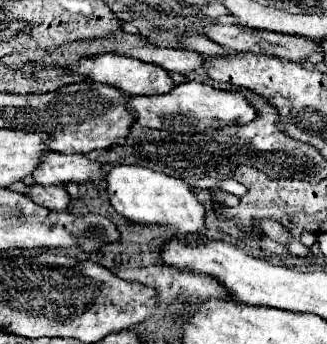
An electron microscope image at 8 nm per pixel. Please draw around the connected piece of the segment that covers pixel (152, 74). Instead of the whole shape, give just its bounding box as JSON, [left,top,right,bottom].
[73,53,175,95]

